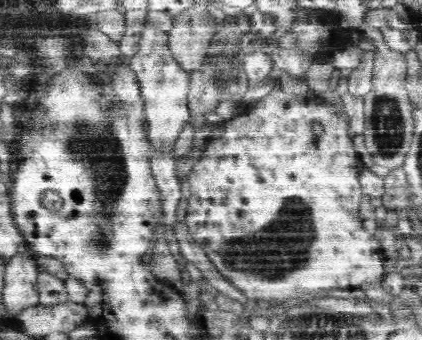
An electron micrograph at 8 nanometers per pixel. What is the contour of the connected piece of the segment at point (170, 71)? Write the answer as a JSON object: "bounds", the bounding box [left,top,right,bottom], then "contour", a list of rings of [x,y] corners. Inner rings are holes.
{"bounds":[129,23,190,153],"contour":[[[147,23],[141,32],[137,53],[129,58],[137,78],[141,82],[141,91],[146,101],[148,118],[148,135],[155,152],[173,153],[173,146],[185,125],[190,121],[188,109],[188,83],[190,75],[181,69],[178,61],[172,56],[168,46],[168,32],[157,29]]]}

